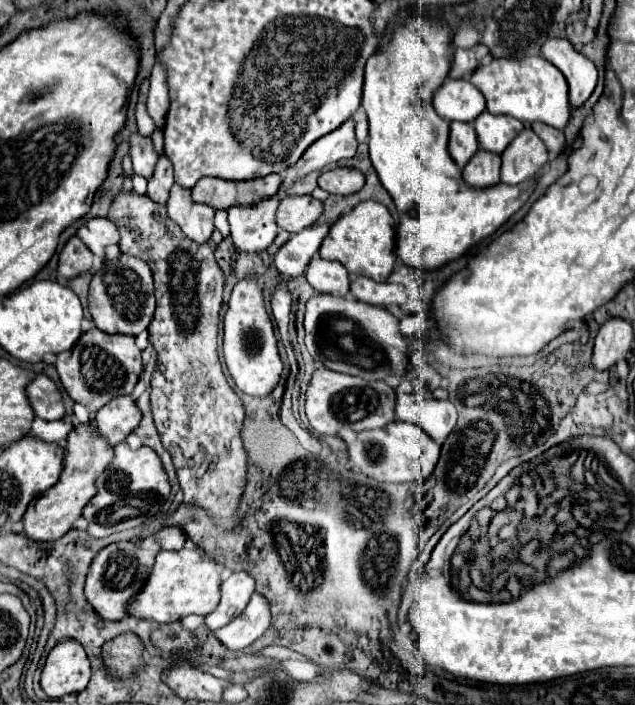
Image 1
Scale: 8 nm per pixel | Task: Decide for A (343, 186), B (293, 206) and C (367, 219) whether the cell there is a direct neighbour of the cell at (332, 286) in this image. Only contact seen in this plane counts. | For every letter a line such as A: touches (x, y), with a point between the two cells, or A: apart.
A: apart
B: apart
C: touches (335, 260)

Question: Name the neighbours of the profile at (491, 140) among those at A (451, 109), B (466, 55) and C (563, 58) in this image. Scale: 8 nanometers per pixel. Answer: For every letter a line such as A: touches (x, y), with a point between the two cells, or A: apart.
A: touches (478, 116)
B: apart
C: apart

